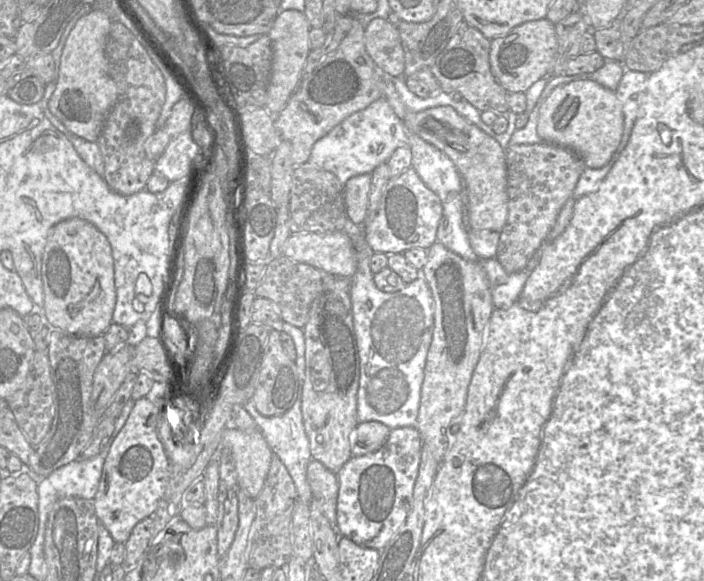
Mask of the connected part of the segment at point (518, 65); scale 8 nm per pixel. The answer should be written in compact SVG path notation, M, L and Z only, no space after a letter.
M546 18L526 22L491 40L491 71L506 91L525 93L535 82L550 75L557 50L555 24Z

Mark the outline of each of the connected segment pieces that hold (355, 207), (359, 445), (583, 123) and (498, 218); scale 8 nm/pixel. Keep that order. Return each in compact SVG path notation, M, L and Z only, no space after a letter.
M370 174L353 176L344 184L346 214L357 225L363 225L368 220L370 185Z
M359 422L350 434L352 456L363 456L378 450L387 441L390 430L380 422Z
M589 79L557 86L540 107L537 133L543 142L571 150L585 168L612 167L623 131L623 108L615 91Z
M384 73L384 96L409 133L414 133L442 151L456 166L466 190L466 216L469 228L500 233L508 216L505 149L493 137L467 121L450 106L411 112L403 104L391 76Z

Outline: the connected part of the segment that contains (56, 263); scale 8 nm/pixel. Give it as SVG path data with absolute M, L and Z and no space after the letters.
M69 218L53 226L41 260L41 278L47 322L72 335L88 337L105 333L116 303L114 260L106 236L90 222Z

